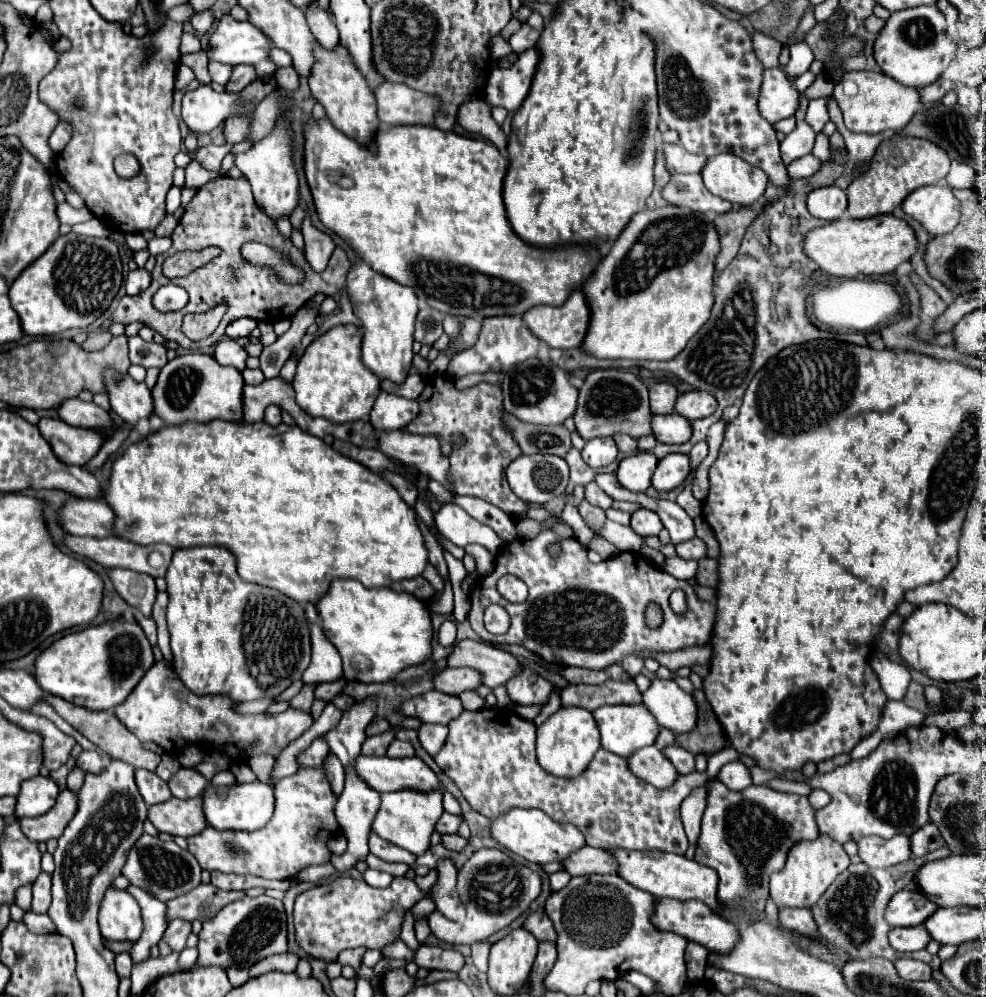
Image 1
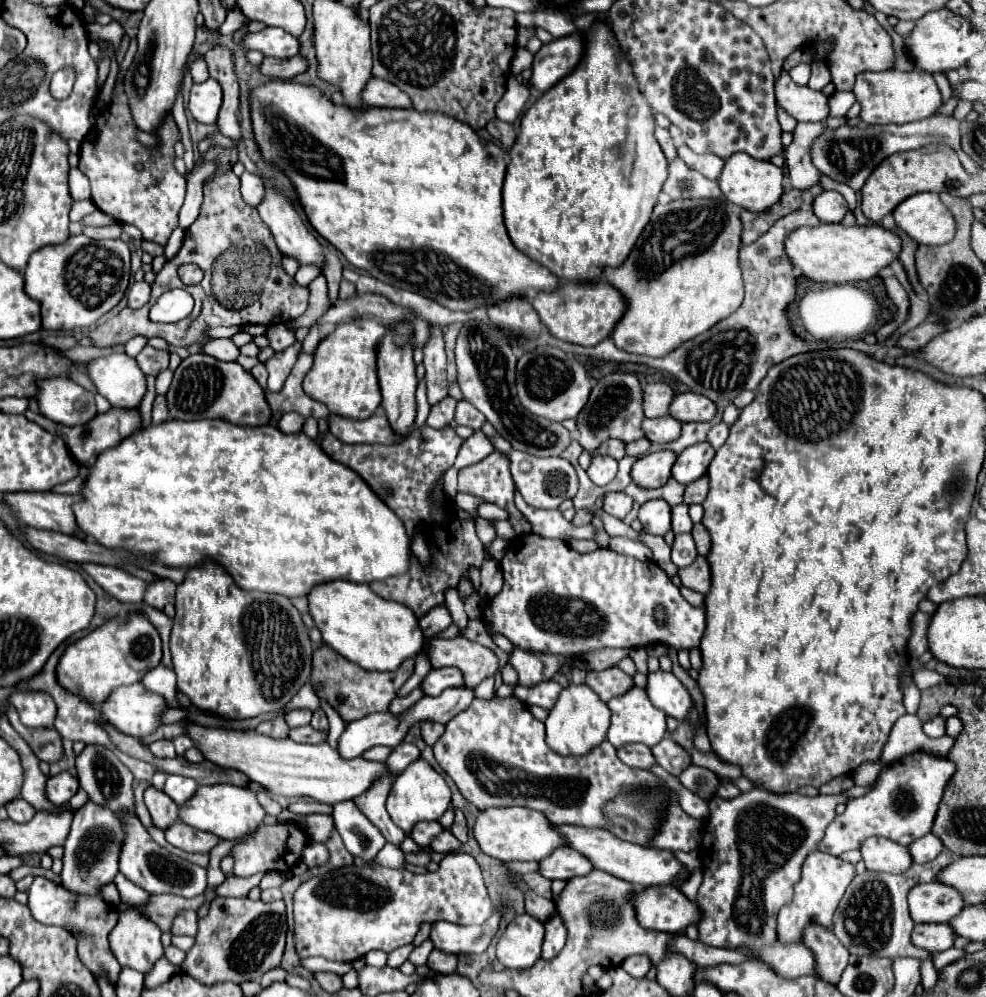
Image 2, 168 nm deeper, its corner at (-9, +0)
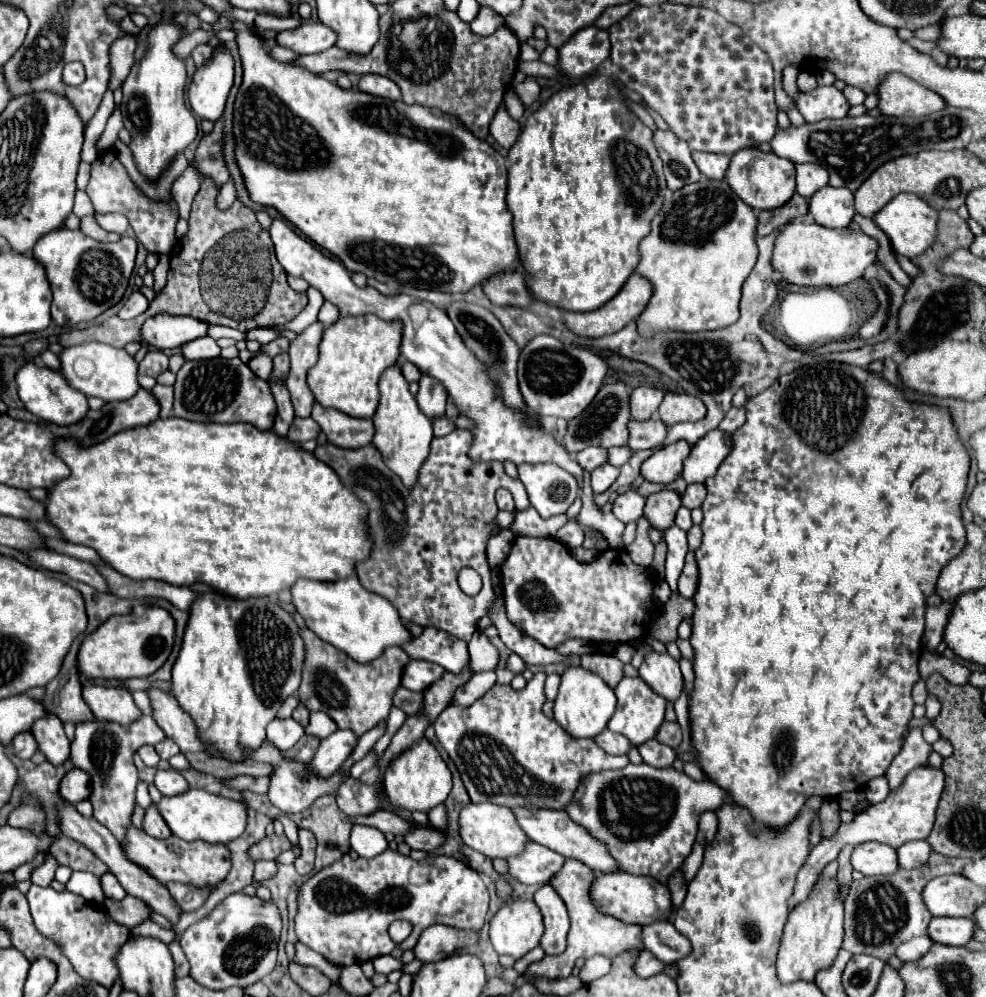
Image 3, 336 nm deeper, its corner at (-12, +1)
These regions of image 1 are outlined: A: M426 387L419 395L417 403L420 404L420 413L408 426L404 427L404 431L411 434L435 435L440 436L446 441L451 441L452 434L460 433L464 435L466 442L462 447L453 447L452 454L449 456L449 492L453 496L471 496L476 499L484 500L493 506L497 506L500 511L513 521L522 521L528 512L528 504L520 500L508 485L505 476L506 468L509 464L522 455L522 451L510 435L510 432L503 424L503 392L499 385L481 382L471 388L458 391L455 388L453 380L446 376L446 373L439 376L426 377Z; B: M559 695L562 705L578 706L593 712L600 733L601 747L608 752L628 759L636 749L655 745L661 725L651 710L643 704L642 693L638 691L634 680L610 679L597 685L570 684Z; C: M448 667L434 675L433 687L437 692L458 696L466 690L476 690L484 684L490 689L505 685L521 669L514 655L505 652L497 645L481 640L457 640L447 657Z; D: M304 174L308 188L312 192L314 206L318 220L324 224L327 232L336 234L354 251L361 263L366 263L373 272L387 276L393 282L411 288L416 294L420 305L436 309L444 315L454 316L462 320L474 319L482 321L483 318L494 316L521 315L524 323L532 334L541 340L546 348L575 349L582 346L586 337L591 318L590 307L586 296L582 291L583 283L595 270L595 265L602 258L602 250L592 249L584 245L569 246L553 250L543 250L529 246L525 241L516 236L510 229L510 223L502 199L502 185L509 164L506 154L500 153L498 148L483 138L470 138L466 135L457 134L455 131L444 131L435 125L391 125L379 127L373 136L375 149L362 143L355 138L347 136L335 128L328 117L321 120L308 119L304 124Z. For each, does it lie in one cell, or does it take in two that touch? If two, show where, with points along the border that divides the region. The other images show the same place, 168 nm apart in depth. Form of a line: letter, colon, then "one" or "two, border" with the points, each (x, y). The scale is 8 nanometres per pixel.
A: one
B: two, border (642, 703), (604, 704), (592, 711)
C: two, border (448, 667), (466, 666), (473, 668), (478, 673), (481, 683)
D: two, border (581, 287), (577, 286), (559, 306), (533, 305), (522, 315)

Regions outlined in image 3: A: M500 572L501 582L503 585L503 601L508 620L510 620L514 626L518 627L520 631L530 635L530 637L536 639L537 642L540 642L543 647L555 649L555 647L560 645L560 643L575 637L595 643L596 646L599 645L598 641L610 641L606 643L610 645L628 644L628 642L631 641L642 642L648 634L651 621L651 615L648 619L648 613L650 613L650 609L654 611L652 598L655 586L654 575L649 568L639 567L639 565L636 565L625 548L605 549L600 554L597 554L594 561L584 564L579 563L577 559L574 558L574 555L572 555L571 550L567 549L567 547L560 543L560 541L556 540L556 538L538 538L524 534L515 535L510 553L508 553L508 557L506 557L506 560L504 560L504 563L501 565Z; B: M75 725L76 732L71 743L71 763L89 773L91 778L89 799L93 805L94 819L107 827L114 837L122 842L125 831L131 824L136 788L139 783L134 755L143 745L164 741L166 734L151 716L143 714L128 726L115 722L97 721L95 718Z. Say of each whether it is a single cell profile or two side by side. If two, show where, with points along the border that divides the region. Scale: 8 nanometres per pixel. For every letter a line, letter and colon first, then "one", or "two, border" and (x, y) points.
A: one
B: one

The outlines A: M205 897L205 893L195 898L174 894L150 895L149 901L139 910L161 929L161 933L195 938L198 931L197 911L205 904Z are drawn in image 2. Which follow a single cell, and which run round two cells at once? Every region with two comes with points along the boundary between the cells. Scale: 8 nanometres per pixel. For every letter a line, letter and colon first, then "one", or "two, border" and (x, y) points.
A: two, border (196, 913), (193, 910), (181, 911), (173, 919), (170, 927), (171, 931)

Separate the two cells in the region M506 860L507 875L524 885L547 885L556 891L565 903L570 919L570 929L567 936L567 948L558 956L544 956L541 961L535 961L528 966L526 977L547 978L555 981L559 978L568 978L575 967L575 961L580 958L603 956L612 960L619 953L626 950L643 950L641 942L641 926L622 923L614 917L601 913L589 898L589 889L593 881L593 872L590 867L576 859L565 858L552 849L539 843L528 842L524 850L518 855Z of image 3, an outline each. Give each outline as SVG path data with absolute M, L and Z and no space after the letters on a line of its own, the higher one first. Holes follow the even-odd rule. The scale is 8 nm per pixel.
M528 842L518 855L506 860L507 875L524 885L547 885L564 866L566 858L539 843Z
M566 858L564 866L550 879L550 886L562 898L570 919L570 929L567 936L567 948L558 956L544 956L541 961L535 961L528 966L526 977L547 978L555 981L568 978L575 967L575 961L580 958L603 956L612 960L619 953L626 950L643 950L641 942L641 926L622 923L614 917L601 913L589 898L589 889L593 881L590 867L576 859Z

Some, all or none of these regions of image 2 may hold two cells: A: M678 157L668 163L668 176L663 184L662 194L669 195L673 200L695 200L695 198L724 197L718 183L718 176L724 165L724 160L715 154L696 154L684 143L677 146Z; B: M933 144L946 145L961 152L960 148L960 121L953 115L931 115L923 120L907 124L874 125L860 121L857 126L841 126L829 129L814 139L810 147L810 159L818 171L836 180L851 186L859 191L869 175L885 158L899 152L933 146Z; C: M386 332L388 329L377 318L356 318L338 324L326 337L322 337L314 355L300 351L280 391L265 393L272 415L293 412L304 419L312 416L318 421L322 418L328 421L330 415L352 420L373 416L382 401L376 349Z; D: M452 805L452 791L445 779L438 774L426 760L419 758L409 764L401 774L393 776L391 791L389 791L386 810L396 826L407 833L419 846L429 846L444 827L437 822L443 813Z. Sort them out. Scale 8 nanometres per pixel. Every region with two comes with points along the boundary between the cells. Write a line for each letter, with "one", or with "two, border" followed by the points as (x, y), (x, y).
A: two, border (678, 157), (689, 167), (717, 181)
B: one
C: two, border (314, 355), (312, 364), (303, 377), (301, 387), (313, 399), (322, 403), (331, 414)
D: two, border (436, 821), (418, 821), (407, 834)

